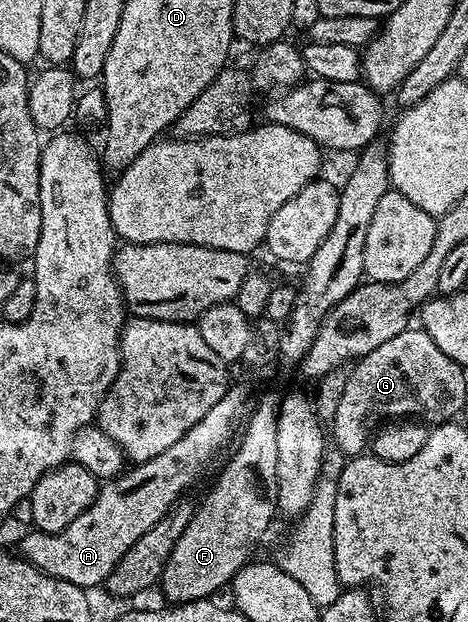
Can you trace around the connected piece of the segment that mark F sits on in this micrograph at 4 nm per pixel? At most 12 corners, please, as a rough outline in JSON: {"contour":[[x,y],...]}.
{"contour":[[267,392],[161,577],[168,605],[226,589],[277,516]]}

